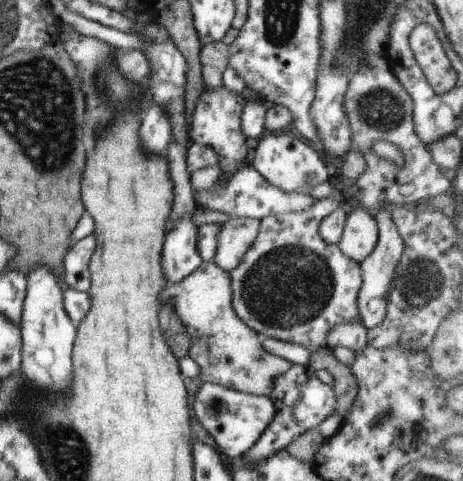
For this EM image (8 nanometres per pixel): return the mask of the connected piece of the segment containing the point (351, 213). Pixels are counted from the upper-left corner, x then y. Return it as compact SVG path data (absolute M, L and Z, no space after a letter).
M364 206L347 210L346 224L338 242L350 260L361 263L374 250L379 238L377 220Z

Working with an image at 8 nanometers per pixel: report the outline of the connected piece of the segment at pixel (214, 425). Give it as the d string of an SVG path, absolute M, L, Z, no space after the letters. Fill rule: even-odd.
M205 382L200 386L194 398L194 416L214 438L218 450L228 458L239 461L260 440L264 430L270 426L278 414L269 396L254 396L245 392L236 392L219 384Z

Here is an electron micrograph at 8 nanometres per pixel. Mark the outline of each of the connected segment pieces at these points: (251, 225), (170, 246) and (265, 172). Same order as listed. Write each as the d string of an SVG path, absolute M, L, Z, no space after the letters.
M233 218L222 224L212 262L226 272L234 270L254 242L259 226L260 221L252 218Z
M184 214L166 234L162 268L168 280L180 282L202 264L203 260L196 246L198 228L192 220L192 215Z
M290 131L280 134L265 132L254 142L254 167L272 186L277 186L282 192L309 194L315 186L328 181L328 168L317 150L310 142Z

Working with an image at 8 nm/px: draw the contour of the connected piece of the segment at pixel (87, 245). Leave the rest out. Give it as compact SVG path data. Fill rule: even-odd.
M94 234L86 236L84 240L76 242L70 252L63 258L64 264L64 287L80 292L88 292L90 288L90 270L88 262L94 252Z

